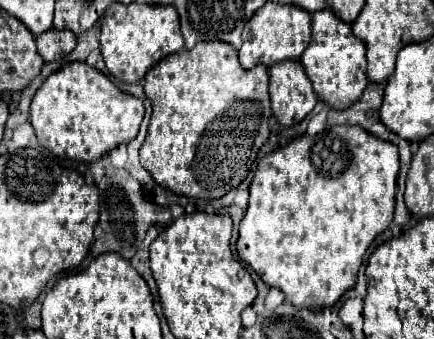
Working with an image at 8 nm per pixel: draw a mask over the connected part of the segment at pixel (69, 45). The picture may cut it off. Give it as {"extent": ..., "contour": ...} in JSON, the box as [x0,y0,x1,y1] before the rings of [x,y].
{"extent":[37,28,75,62],"contour":[[[49,28],[41,36],[37,36],[37,50],[45,62],[63,60],[75,48],[75,36],[67,30]]]}

